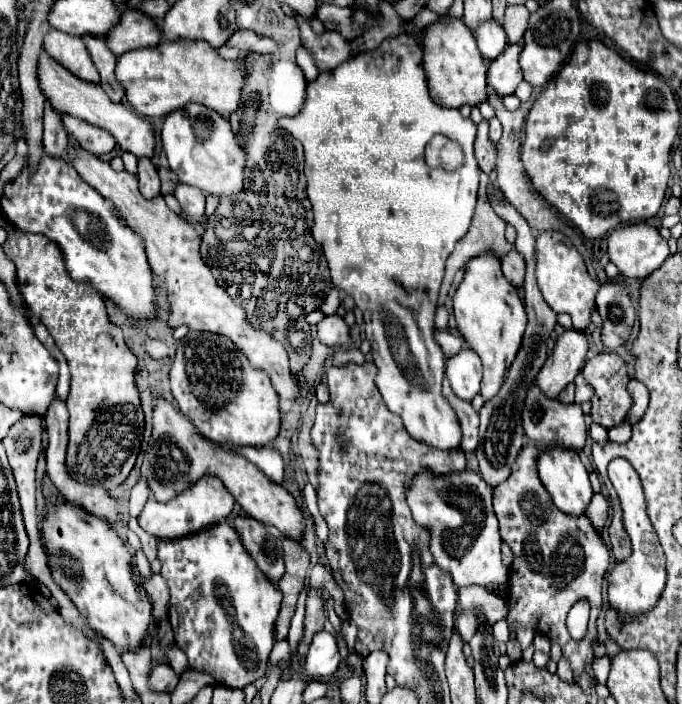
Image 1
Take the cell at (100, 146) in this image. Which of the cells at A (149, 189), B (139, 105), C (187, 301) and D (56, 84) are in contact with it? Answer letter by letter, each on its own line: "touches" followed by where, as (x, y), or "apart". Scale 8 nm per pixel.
A: apart
B: apart
C: touches (88, 151)
D: touches (92, 125)

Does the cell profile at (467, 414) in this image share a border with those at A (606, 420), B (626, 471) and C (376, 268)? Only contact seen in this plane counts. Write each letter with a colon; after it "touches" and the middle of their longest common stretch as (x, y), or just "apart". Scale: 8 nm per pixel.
A: apart
B: apart
C: touches (453, 410)

